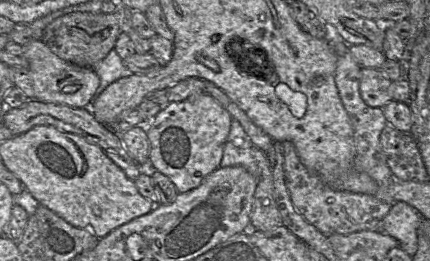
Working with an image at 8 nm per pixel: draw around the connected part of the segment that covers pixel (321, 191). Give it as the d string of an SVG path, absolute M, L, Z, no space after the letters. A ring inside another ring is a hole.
M290 141L281 143L285 184L296 211L323 235L351 234L363 230L378 230L393 203L376 196L338 190L328 185L320 176L311 172L301 162Z

